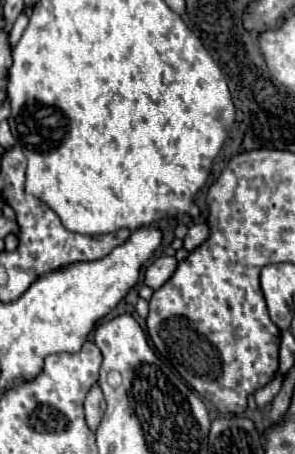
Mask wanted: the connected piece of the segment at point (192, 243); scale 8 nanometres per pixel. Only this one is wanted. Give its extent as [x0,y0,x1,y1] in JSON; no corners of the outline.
[183,224,207,250]

